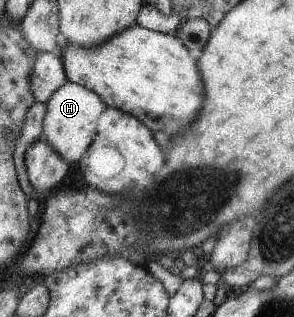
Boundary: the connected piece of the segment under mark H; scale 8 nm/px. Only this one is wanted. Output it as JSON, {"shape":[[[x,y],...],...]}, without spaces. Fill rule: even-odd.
{"shape":[[[71,81],[56,88],[44,103],[46,112],[40,139],[49,143],[68,163],[77,161],[94,139],[97,119],[105,110],[105,103],[93,91]]]}

